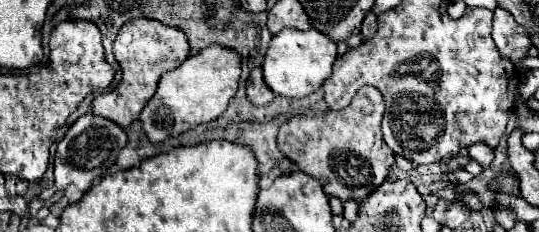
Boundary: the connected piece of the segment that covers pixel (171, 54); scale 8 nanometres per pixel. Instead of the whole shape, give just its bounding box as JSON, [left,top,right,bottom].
[93,19,189,129]

